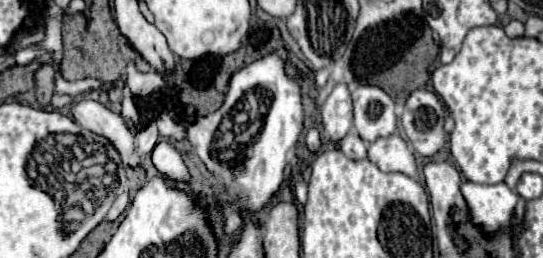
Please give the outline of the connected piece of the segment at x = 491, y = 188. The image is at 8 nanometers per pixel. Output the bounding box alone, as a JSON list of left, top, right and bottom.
[462,180,520,234]

